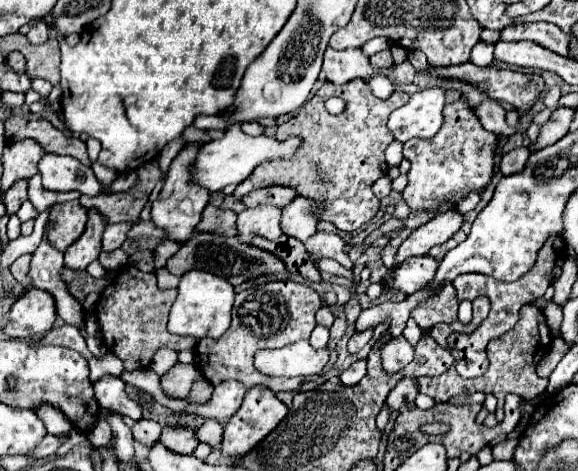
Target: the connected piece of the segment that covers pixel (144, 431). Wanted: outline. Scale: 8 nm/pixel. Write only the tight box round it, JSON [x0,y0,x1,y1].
[132,418,162,446]

